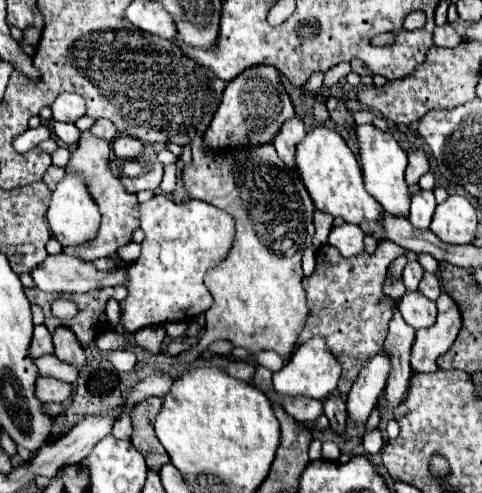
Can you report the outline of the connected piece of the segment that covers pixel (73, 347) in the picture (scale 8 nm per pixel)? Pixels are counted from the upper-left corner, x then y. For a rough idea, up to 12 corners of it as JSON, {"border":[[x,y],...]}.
{"border":[[68,328],[52,334],[54,354],[76,370],[86,364],[84,348]]}

